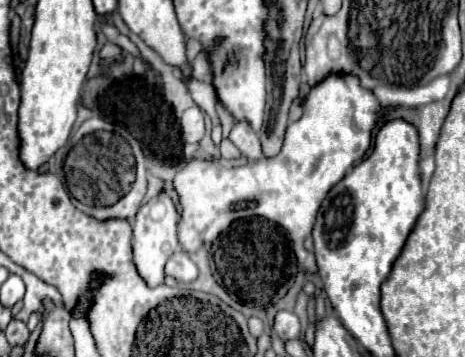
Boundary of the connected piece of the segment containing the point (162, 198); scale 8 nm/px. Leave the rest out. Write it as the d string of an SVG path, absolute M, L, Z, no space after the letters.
M160 191L156 197L152 197L146 205L140 207L134 221L132 247L134 247L134 265L140 277L150 287L160 285L164 281L164 263L178 249L178 211L166 191Z

